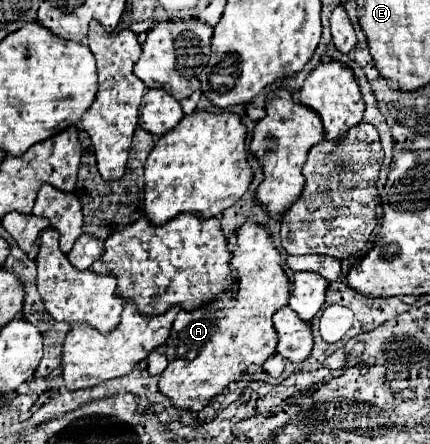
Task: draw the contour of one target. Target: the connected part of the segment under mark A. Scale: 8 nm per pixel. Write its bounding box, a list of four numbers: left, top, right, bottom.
[160,219,290,411]

